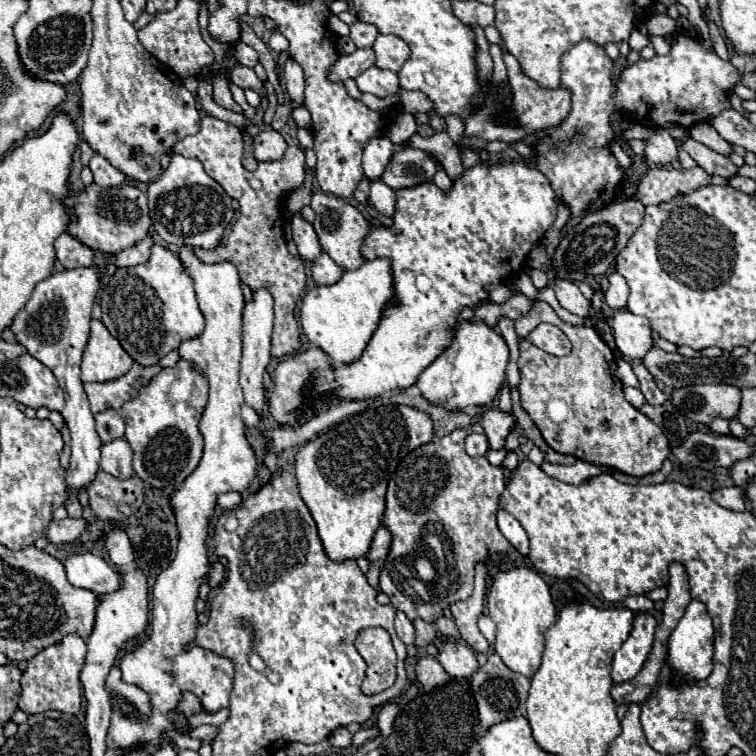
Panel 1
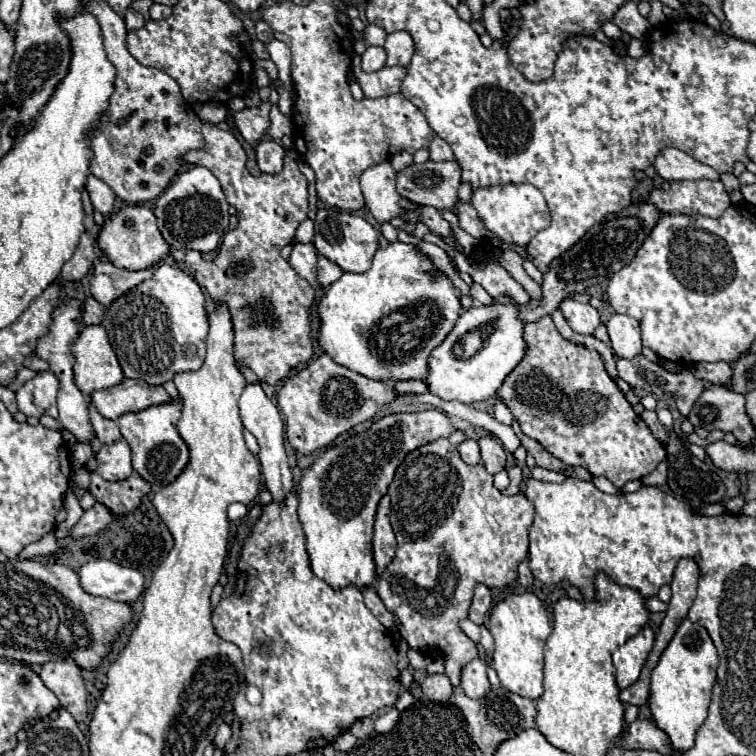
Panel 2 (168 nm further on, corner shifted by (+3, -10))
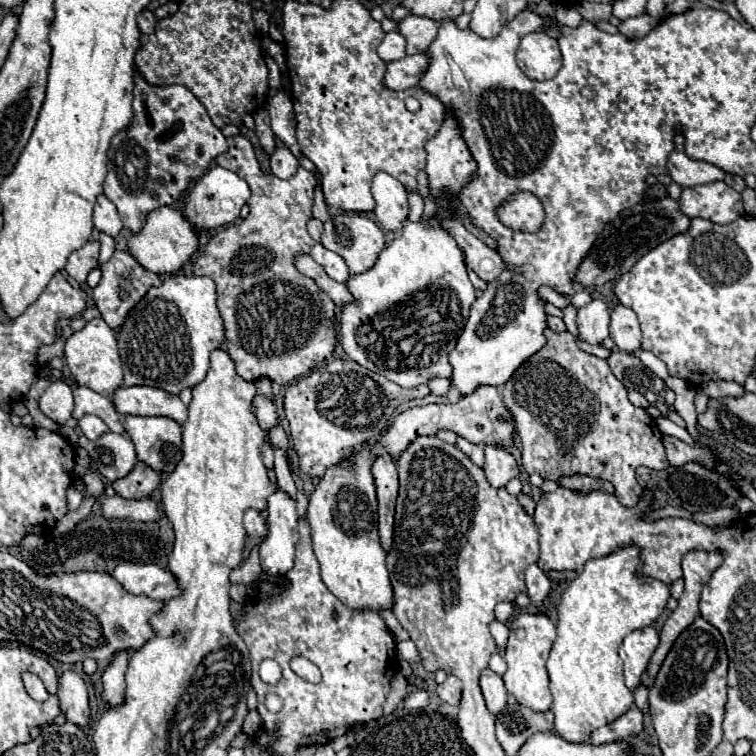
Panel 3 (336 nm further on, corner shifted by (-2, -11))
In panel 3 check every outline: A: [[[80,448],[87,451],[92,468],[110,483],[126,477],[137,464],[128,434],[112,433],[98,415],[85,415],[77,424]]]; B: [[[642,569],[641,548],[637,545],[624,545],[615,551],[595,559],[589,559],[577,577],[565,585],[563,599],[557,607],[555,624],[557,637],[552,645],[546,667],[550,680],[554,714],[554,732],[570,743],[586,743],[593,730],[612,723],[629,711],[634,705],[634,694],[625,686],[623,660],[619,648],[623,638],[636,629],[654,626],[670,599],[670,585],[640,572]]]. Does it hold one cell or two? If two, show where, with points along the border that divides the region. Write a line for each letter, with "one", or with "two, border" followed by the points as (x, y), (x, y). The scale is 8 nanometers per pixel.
A: two, border (109, 431), (107, 430), (93, 439), (89, 439), (81, 432), (79, 433)
B: one

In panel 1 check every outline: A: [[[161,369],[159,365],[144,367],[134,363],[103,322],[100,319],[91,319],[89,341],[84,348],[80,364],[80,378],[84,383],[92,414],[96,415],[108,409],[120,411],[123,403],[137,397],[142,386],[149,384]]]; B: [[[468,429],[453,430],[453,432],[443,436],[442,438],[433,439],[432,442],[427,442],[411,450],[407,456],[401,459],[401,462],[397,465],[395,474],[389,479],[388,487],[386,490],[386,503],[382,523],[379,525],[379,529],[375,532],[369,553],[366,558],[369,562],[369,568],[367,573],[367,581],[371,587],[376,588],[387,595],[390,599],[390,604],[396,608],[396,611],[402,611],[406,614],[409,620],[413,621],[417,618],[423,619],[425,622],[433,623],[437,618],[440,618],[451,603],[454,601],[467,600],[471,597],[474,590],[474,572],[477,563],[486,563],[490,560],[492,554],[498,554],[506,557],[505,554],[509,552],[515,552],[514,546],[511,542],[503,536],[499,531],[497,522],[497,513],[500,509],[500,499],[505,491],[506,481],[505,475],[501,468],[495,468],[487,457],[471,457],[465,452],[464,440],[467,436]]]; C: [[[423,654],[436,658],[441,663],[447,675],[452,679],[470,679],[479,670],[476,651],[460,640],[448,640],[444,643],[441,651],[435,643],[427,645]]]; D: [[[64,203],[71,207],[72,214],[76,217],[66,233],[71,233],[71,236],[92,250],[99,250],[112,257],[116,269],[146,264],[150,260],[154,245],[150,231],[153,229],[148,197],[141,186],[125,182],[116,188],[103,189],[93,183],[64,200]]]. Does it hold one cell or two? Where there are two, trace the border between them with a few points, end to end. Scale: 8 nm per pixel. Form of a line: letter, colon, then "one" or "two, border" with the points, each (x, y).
A: two, border (134, 363), (125, 373), (118, 377), (107, 381), (84, 383)
B: two, border (382, 522), (389, 530), (391, 540), (388, 553), (379, 573), (378, 588)
C: one
D: two, border (149, 236), (147, 235), (131, 247), (122, 249), (112, 257)

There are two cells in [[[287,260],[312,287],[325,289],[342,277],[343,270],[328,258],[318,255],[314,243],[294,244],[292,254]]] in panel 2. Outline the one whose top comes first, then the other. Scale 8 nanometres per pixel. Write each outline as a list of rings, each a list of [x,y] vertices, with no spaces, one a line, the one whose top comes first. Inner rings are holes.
[[[314,243],[294,244],[292,254],[290,254],[287,260],[290,266],[292,266],[302,278],[305,278],[312,287],[320,287],[317,279],[318,253]]]
[[[318,255],[317,262],[317,279],[322,289],[328,288],[330,284],[342,277],[343,270],[328,258]]]

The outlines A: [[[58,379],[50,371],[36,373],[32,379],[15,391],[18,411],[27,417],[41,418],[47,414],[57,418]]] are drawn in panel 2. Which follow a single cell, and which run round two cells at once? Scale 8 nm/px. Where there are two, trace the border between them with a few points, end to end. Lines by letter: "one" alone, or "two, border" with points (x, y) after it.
A: one

